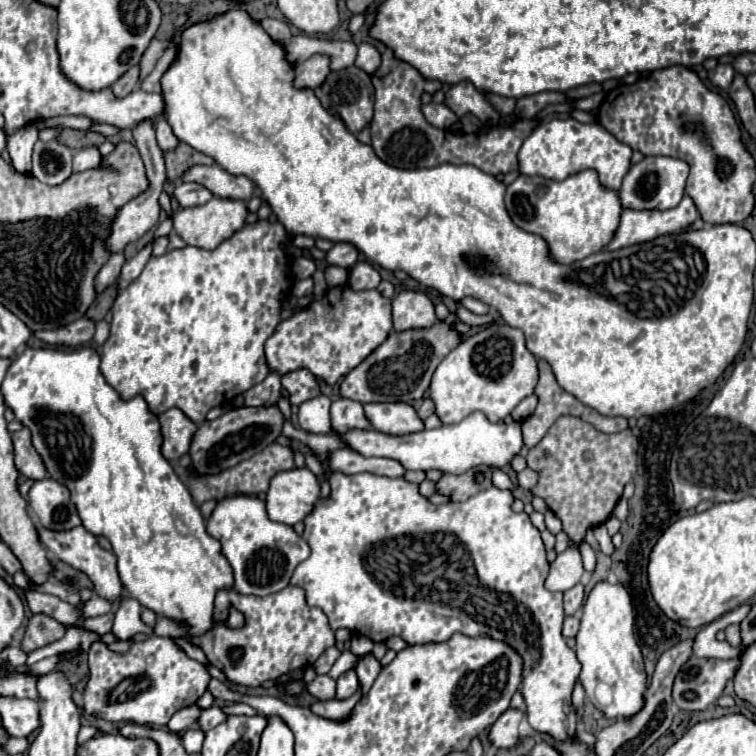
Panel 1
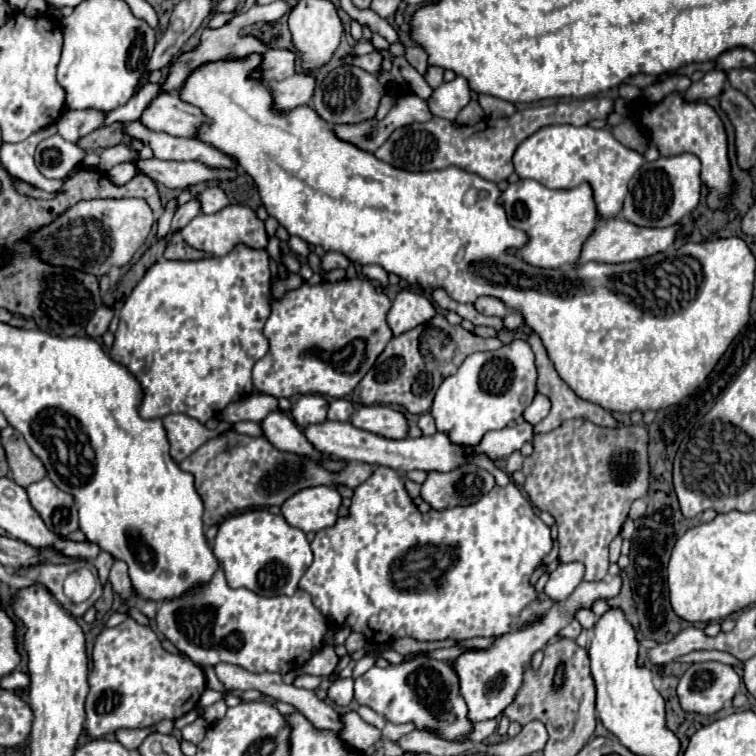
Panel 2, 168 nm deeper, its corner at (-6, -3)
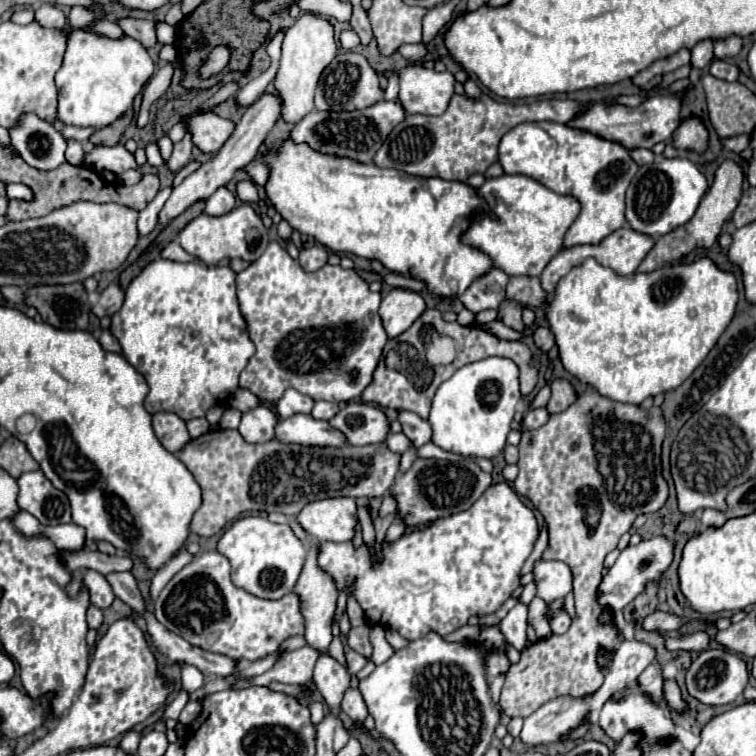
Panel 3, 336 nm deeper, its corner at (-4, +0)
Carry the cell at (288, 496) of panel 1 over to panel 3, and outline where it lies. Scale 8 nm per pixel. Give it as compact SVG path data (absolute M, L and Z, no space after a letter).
M322 499L306 505L298 515L298 523L318 543L352 541L358 525L354 499Z

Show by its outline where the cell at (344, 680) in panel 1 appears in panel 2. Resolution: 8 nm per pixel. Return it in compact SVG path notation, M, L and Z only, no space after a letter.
M416 658L388 668L372 666L364 676L354 680L354 700L366 704L390 722L416 722L420 730L438 728L442 738L462 742L472 730L472 722L466 718L466 704L458 692L458 676L450 668L450 662Z

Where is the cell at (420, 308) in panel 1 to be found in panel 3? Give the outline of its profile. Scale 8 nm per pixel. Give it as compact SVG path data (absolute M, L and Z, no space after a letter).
M392 289L380 303L380 317L388 337L404 333L426 309L420 293L410 289Z

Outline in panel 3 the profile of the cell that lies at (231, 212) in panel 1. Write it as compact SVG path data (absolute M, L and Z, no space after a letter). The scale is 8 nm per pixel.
M240 205L222 217L210 217L206 213L198 215L180 231L178 241L186 253L190 253L192 257L196 257L196 261L210 267L222 259L256 261L268 247L268 231L250 205Z

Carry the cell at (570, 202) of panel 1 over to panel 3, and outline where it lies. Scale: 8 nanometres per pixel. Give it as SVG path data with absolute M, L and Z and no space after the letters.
M526 175L490 177L476 191L486 199L488 211L496 215L496 221L478 221L478 211L474 211L468 229L460 239L486 253L492 263L510 277L540 275L548 261L562 249L564 233L580 213L580 205L574 197L558 195Z

